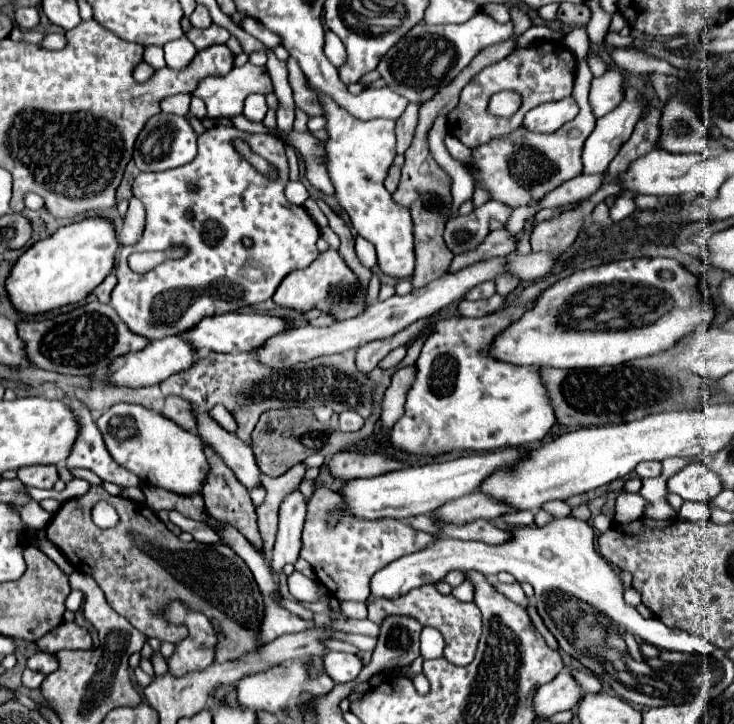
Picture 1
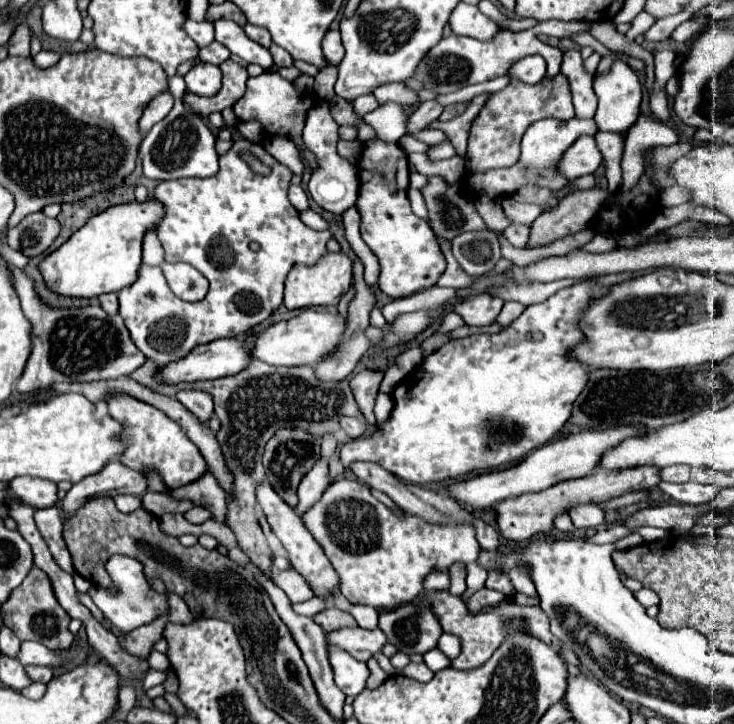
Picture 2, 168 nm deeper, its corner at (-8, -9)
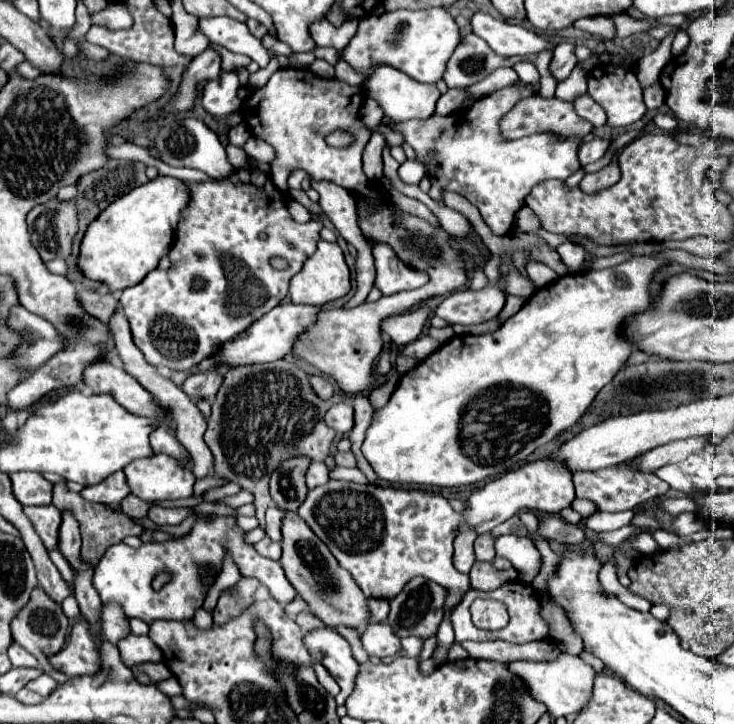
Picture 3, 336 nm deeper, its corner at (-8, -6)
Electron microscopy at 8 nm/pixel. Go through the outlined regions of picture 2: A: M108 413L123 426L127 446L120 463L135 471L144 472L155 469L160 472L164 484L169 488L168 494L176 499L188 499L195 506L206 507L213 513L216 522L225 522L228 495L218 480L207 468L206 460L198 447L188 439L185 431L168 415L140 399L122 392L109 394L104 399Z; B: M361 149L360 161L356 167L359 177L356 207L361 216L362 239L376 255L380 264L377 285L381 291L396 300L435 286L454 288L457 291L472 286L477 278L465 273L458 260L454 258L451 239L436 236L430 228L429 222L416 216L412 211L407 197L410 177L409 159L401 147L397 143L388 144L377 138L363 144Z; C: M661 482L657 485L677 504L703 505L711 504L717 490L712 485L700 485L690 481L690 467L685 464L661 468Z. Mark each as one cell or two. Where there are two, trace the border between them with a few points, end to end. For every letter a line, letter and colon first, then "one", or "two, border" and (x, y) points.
A: two, border (206, 467), (203, 473), (193, 481), (169, 490)
B: two, border (437, 236), (438, 246), (446, 260), (446, 267), (439, 276), (436, 282), (437, 285)
C: two, border (661, 480), (671, 482), (689, 481)

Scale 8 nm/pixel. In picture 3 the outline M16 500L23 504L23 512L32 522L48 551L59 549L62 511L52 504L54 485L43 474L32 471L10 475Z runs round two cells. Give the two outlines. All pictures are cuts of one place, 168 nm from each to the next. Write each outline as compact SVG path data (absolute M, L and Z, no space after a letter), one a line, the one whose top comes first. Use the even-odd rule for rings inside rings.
M32 471L14 472L10 475L16 500L26 506L52 504L54 485L43 474Z
M53 504L46 506L26 506L23 512L32 522L37 536L40 536L48 551L59 549L59 531L62 511Z

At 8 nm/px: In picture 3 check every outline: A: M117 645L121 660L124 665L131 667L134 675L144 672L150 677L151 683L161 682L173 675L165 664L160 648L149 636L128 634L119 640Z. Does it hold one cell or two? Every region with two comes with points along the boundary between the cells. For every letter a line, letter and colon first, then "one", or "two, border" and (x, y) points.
A: two, border (163, 661), (146, 660), (130, 666)

